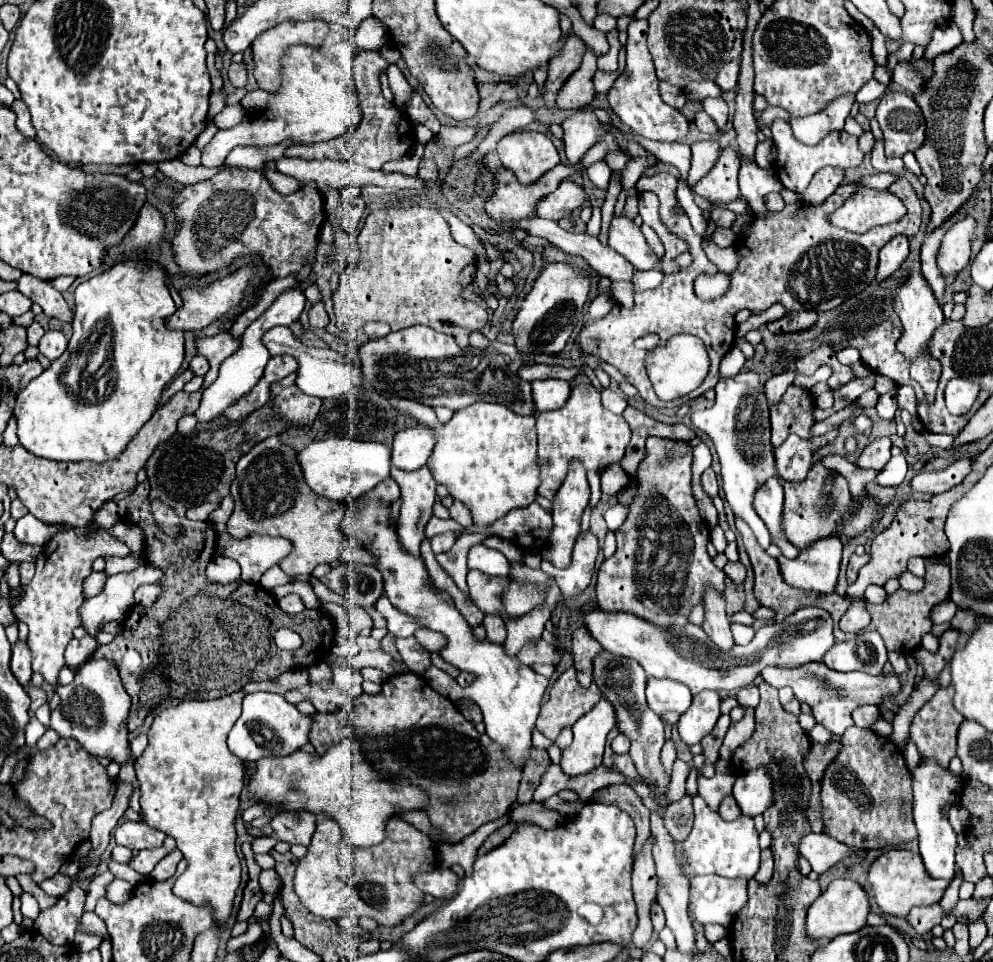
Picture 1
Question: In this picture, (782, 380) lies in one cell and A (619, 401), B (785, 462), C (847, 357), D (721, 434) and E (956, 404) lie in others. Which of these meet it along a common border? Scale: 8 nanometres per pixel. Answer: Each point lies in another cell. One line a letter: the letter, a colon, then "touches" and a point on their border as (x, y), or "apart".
A: apart
B: apart
C: apart
D: touches (765, 396)
E: apart

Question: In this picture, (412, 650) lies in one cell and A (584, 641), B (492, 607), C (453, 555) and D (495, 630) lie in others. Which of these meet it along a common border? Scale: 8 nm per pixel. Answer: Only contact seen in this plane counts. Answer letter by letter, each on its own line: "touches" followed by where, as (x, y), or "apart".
A: apart
B: apart
C: apart
D: apart

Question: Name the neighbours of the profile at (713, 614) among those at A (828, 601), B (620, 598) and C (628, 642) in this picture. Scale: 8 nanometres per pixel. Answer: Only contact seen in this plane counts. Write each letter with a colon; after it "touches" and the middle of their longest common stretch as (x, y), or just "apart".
A: apart
B: touches (712, 591)
C: touches (713, 643)

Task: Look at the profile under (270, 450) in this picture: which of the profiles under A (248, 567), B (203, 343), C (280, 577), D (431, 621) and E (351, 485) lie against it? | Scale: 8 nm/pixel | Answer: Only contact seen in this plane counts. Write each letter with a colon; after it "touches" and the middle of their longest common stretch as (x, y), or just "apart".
A: touches (268, 535)
B: apart
C: touches (285, 572)
D: touches (343, 519)
E: touches (309, 485)

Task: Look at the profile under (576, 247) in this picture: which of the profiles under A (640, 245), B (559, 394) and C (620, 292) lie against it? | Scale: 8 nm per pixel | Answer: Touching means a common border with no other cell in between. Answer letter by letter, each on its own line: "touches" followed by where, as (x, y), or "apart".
A: touches (623, 257)
B: apart
C: touches (622, 281)

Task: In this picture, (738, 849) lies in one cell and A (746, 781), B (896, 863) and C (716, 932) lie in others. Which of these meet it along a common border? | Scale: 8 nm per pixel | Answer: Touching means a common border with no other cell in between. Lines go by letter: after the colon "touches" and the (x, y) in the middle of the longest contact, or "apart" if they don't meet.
A: touches (747, 815)
B: apart
C: apart

